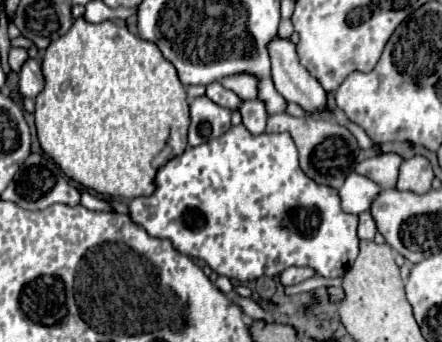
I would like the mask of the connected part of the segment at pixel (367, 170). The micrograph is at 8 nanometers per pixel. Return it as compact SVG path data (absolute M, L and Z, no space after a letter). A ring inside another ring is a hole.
M378 154L362 160L356 166L356 172L374 180L382 188L390 188L390 186L396 186L400 162L402 158L398 154Z

